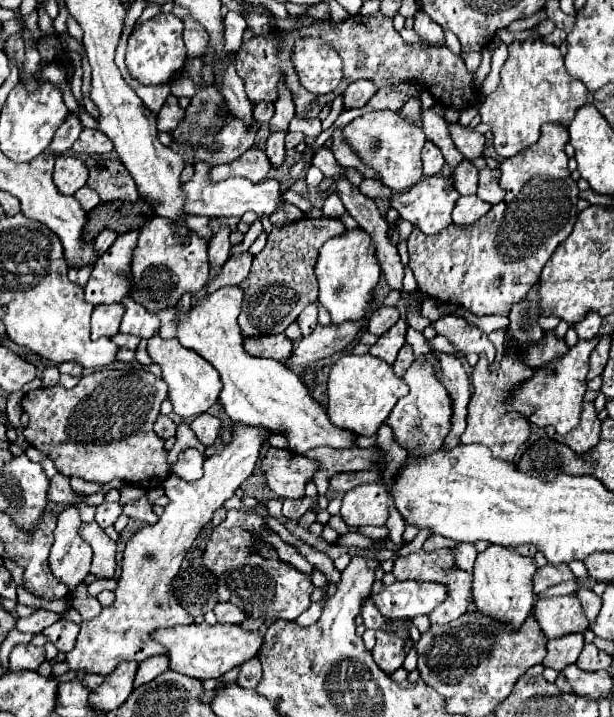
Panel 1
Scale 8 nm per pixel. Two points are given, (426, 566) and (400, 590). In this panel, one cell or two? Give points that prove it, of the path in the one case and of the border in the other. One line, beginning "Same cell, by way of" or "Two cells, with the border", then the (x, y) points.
Two cells, with the border (397, 580), (421, 580), (422, 582), (445, 585), (447, 588), (445, 600), (428, 615)

